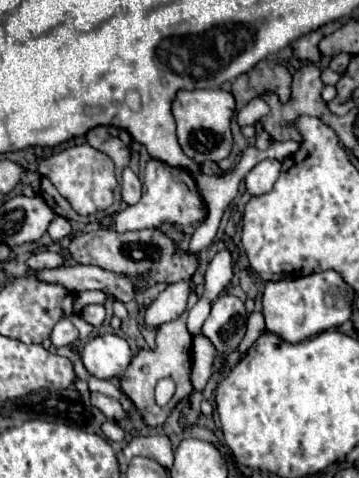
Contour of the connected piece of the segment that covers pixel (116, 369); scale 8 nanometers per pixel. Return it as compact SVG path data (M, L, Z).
M117 334L95 336L81 350L81 360L95 378L119 376L131 362L131 356L129 344Z

